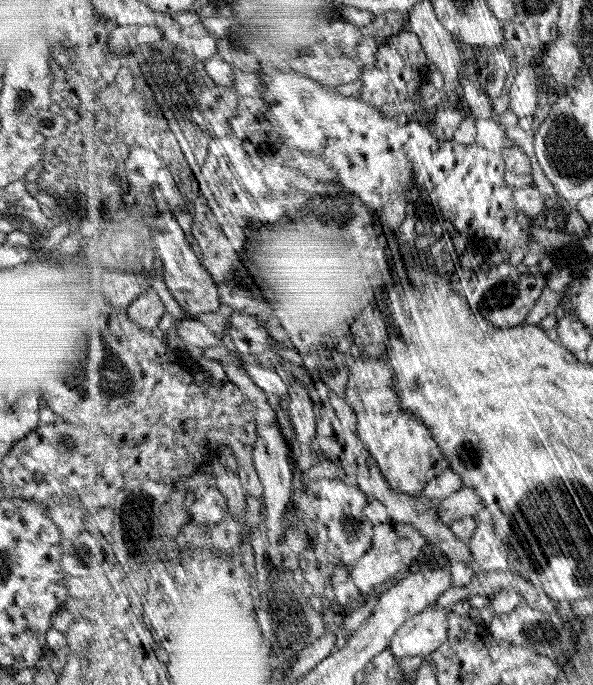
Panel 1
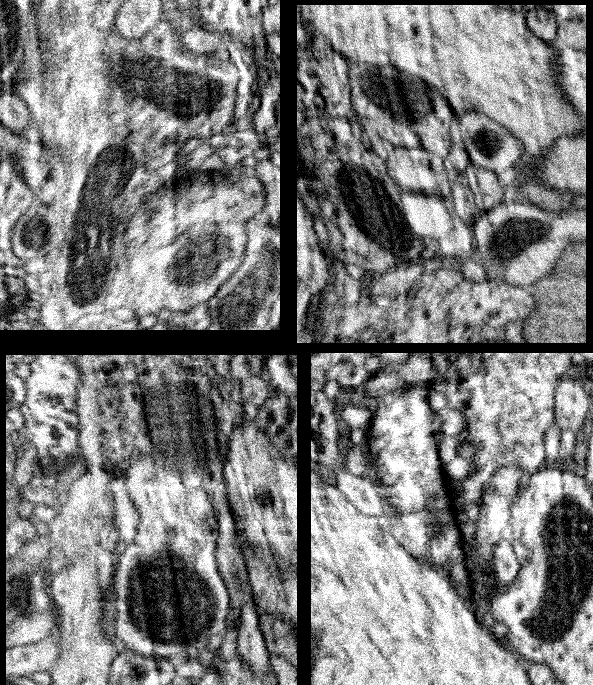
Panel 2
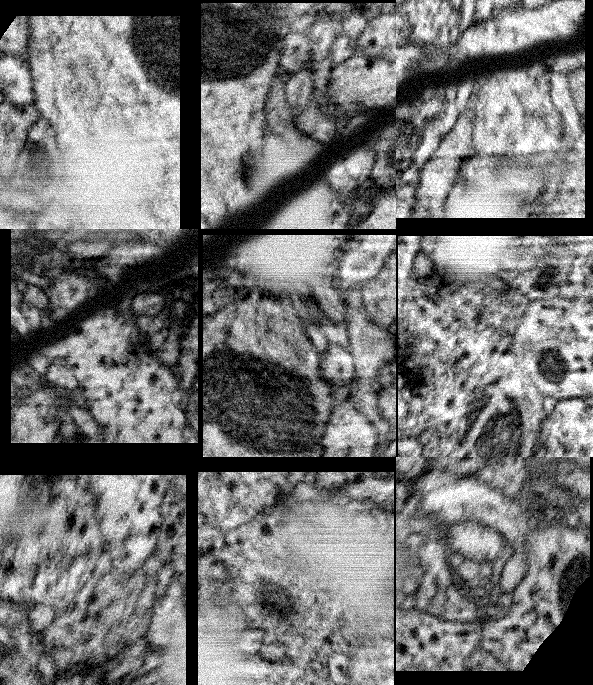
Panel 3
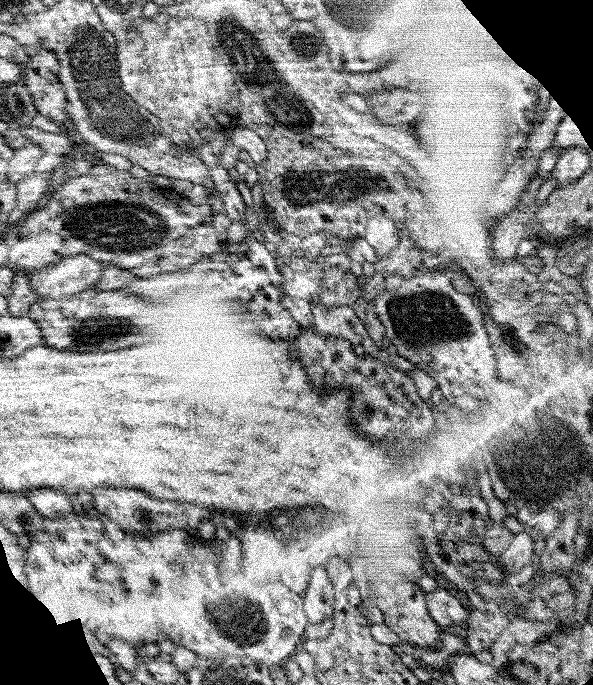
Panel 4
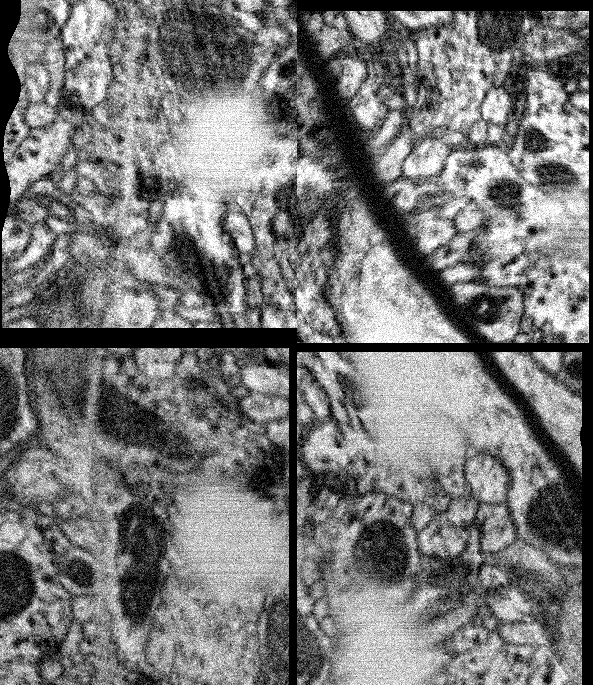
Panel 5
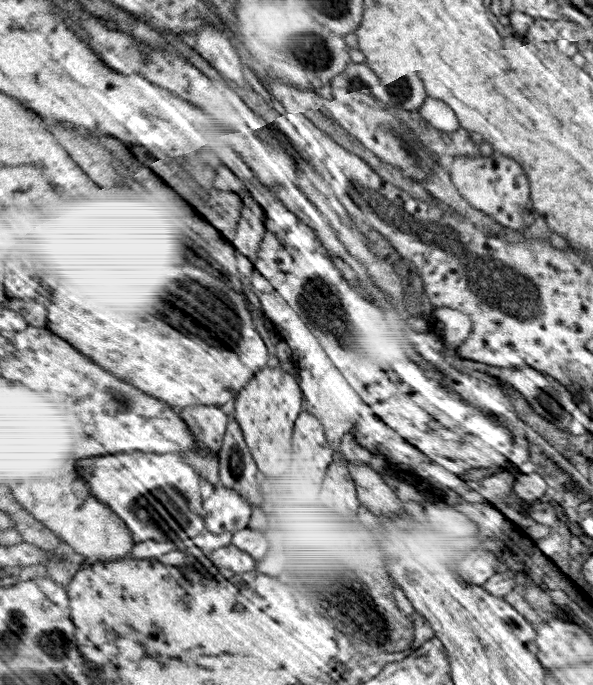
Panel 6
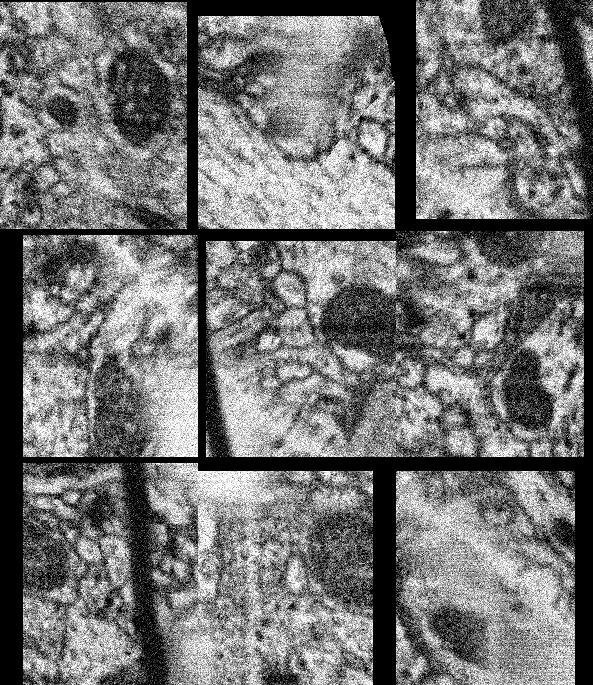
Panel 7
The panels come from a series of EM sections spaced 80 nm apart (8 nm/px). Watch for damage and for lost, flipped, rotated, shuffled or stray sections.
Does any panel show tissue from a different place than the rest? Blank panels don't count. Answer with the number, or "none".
6

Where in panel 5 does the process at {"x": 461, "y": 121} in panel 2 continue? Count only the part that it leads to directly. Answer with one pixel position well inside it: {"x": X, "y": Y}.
{"x": 490, "y": 481}

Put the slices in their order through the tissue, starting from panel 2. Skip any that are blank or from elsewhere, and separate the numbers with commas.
2, 4, 5, 7, 1, 3

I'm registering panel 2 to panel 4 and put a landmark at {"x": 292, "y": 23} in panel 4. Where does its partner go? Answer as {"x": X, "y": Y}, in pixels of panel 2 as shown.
{"x": 29, "y": 262}

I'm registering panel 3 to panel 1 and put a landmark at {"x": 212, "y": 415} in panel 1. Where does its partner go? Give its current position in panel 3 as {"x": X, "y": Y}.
{"x": 414, "y": 306}

